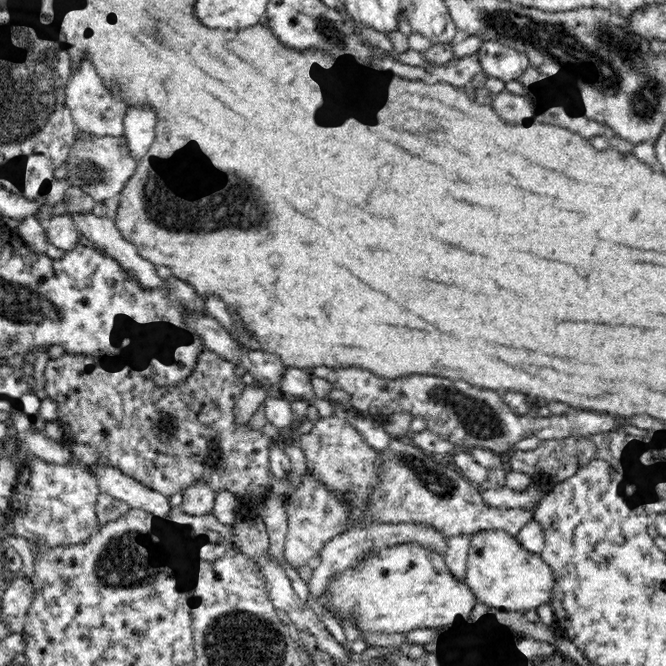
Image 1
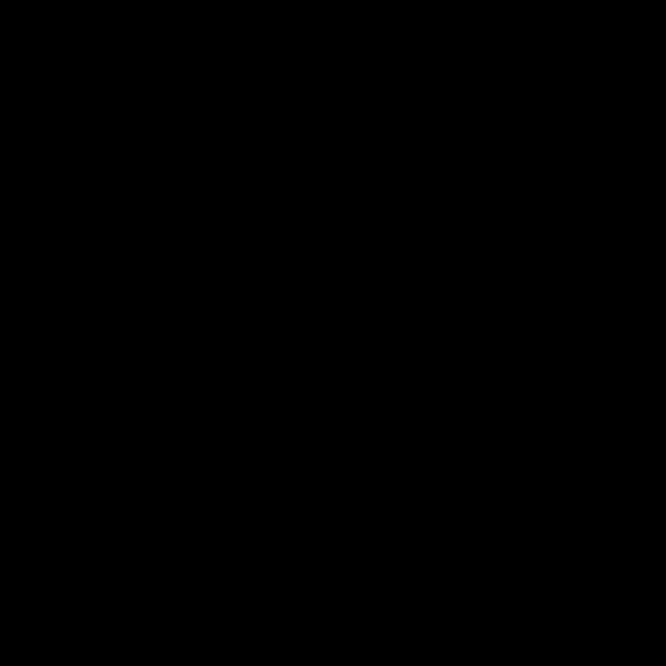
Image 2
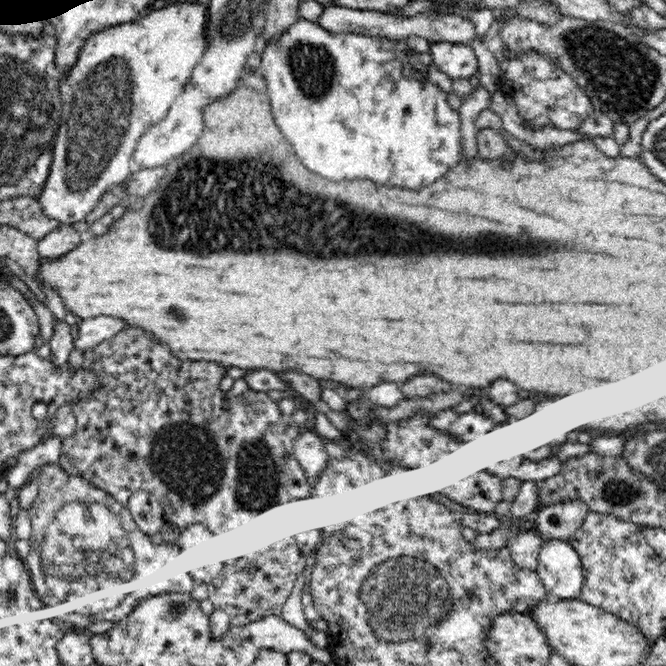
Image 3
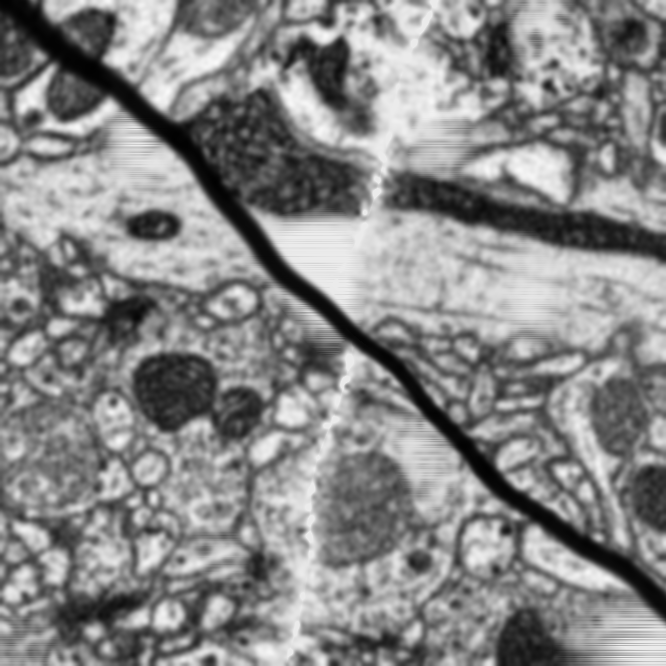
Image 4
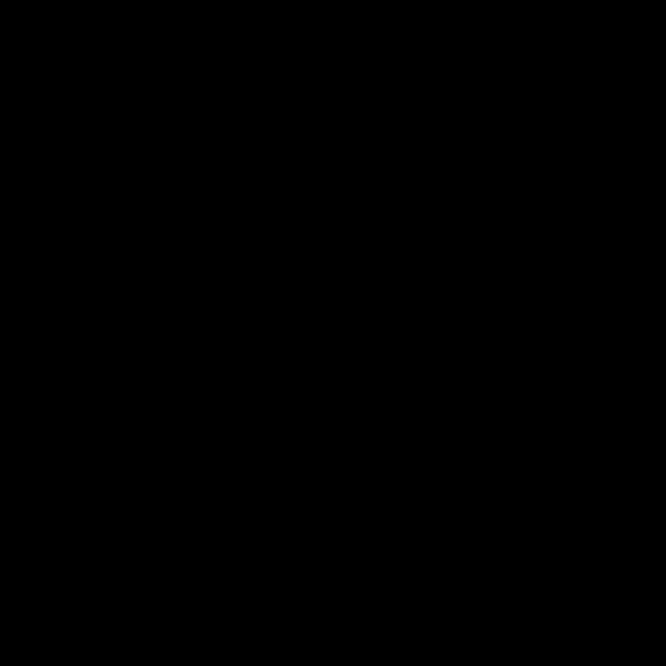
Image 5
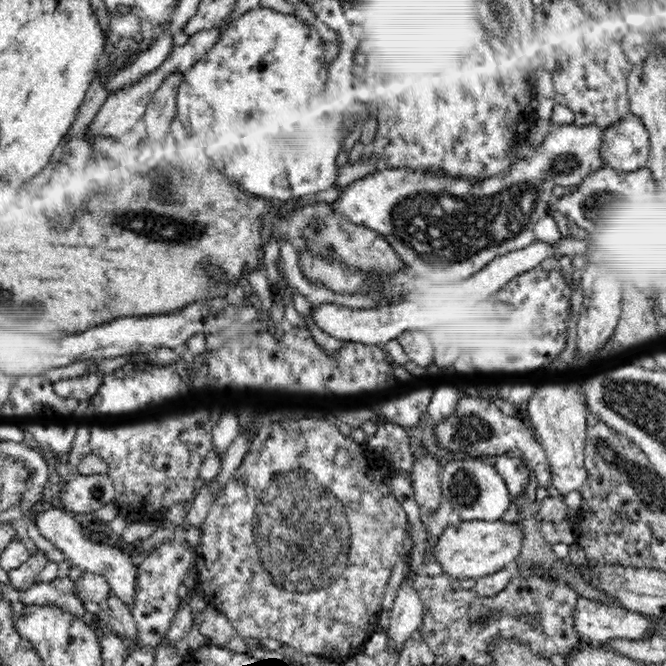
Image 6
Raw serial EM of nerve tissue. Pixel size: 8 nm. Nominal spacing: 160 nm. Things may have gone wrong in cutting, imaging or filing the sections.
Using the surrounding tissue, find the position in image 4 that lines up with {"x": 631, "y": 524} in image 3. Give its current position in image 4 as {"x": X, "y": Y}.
{"x": 564, "y": 470}

